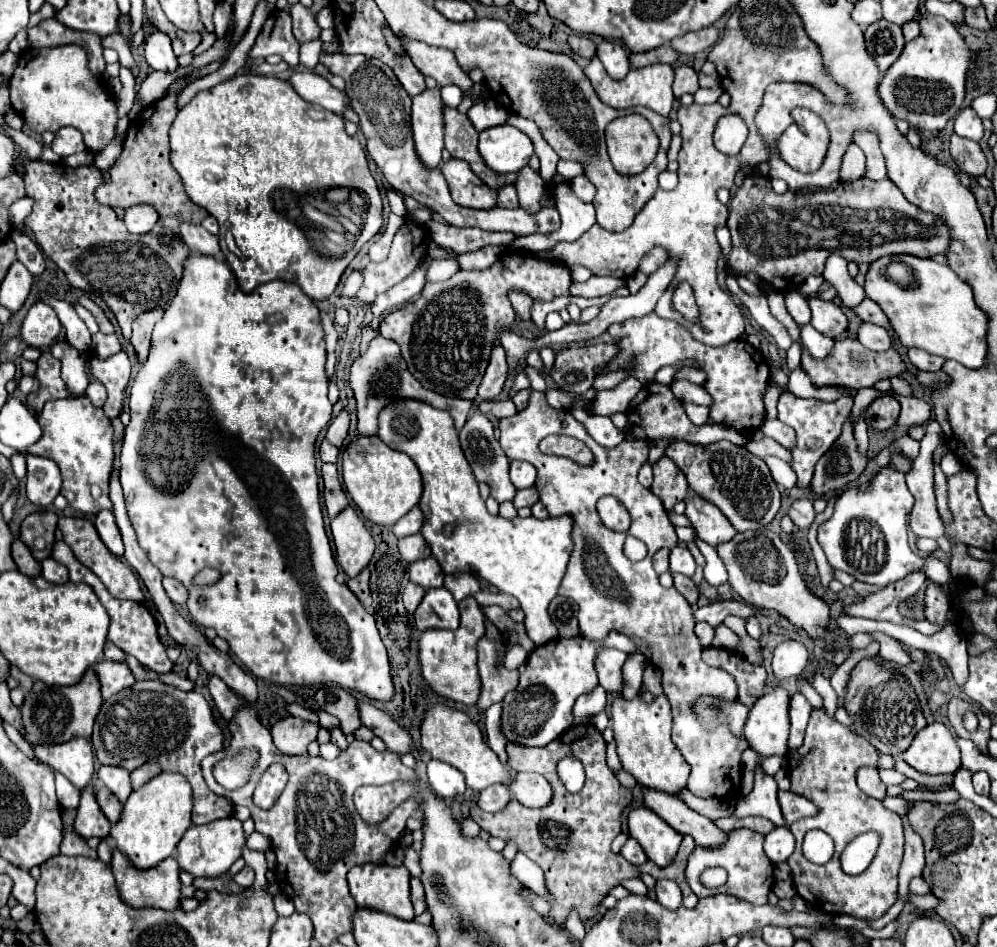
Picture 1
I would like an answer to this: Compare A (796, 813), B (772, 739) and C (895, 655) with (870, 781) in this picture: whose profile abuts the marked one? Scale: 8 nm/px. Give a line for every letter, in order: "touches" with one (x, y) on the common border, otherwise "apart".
A: apart
B: apart
C: apart

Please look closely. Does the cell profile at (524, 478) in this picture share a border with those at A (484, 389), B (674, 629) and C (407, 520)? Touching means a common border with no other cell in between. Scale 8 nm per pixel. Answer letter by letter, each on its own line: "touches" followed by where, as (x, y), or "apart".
A: apart
B: touches (531, 465)
C: apart

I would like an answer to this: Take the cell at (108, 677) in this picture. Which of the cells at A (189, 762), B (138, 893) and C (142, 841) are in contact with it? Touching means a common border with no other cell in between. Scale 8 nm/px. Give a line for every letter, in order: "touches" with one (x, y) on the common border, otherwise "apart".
A: touches (119, 691)
B: apart
C: apart

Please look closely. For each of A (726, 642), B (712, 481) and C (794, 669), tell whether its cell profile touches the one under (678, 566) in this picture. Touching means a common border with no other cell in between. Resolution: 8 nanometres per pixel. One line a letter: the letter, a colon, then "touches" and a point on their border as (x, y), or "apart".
A: apart
B: apart
C: apart

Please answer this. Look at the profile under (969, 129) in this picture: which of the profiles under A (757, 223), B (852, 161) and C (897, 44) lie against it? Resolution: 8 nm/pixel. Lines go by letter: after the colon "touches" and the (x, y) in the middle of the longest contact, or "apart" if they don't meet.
A: apart
B: apart
C: apart

